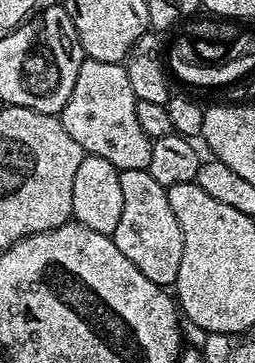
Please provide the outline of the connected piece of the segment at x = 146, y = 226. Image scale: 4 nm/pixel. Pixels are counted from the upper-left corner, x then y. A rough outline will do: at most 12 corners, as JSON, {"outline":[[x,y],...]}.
{"outline":[[123,170],[113,243],[155,284],[172,287],[183,232],[167,189]]}

